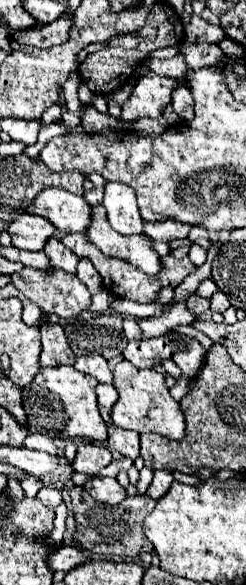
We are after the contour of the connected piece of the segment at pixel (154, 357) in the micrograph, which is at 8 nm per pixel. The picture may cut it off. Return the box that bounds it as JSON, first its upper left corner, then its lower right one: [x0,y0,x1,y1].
[124,331,206,377]

